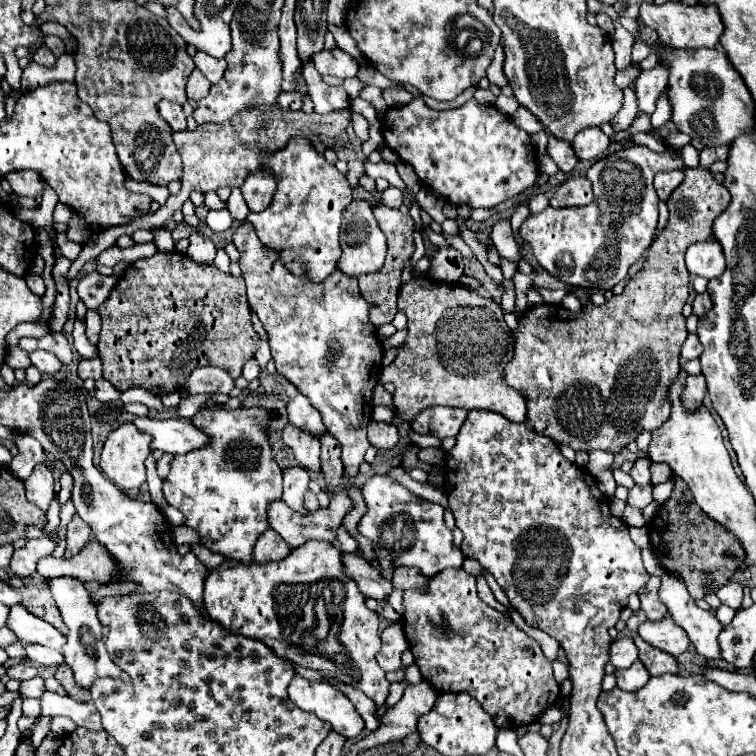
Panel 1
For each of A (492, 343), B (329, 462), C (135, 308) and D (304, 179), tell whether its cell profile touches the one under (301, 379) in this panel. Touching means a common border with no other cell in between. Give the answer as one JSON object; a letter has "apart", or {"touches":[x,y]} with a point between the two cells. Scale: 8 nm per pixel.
{"A":{"touches":[379,374]},"B":{"touches":[340,449]},"C":{"touches":[246,293]},"D":{"touches":[283,260]}}

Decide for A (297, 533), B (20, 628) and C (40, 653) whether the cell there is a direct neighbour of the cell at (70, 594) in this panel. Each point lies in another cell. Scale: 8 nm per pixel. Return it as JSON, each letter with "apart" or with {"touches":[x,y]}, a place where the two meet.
{"A":"apart","B":{"touches":[65,643]},"C":{"touches":[62,656]}}

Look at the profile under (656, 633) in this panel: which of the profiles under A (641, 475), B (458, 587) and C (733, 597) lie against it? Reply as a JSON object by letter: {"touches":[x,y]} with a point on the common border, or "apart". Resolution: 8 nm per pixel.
{"A":"apart","B":"apart","C":"apart"}

